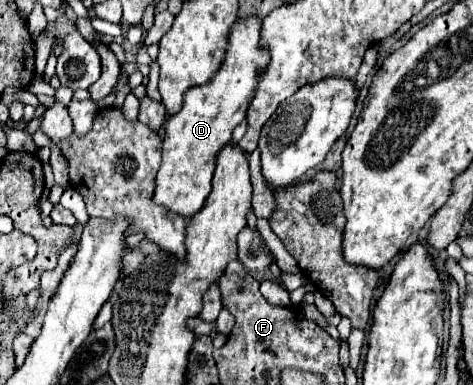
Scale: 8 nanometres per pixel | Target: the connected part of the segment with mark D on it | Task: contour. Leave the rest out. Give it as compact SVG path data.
M253 17L237 19L221 71L209 83L189 89L185 93L183 109L177 115L167 117L163 135L163 163L157 173L153 193L155 205L161 205L181 217L193 217L205 205L211 193L215 157L219 149L231 141L233 129L245 117L245 111L253 99L257 71L269 63L269 53L259 49L259 29L261 23Z

